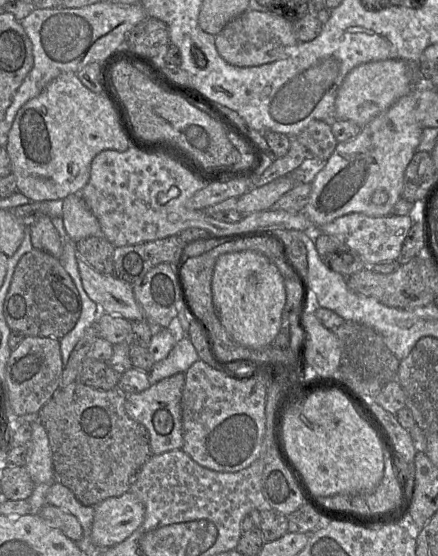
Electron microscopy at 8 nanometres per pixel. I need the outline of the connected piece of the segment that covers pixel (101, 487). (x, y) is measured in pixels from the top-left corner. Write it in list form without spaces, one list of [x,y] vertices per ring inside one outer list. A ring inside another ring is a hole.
[[[76,380],[64,388],[58,387],[58,389],[54,392],[53,396],[38,412],[38,420],[42,423],[48,435],[55,481],[59,482],[60,484],[71,490],[72,493],[75,495],[76,499],[84,506],[94,507],[100,502],[106,500],[107,498],[118,497],[128,492],[131,483],[138,474],[139,470],[152,455],[150,451],[149,434],[146,428],[140,423],[131,419],[125,411],[124,403],[126,396],[127,394],[125,394],[125,392],[119,387],[115,387],[110,390],[99,390],[87,386]]]

